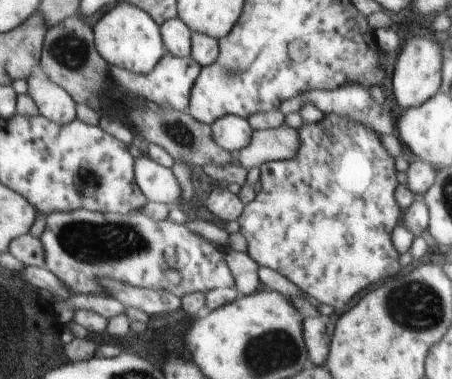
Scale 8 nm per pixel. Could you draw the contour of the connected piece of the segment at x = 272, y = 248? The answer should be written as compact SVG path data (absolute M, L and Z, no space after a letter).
M336 114L324 115L319 122L303 126L296 130L299 135L301 145L297 154L291 160L266 162L260 167L260 191L249 204L243 206L243 212L237 219L240 226L239 232L246 238L247 254L260 265L260 267L270 268L277 271L281 276L297 285L306 295L318 299L320 303L326 303L335 310L342 309L344 305L350 303L350 299L368 289L370 285L376 285L378 281L390 277L390 275L400 273L402 266L398 263L398 252L394 249L390 241L390 231L398 223L401 208L394 199L396 189L396 166L392 156L382 147L379 135L373 129L365 125L348 120Z

